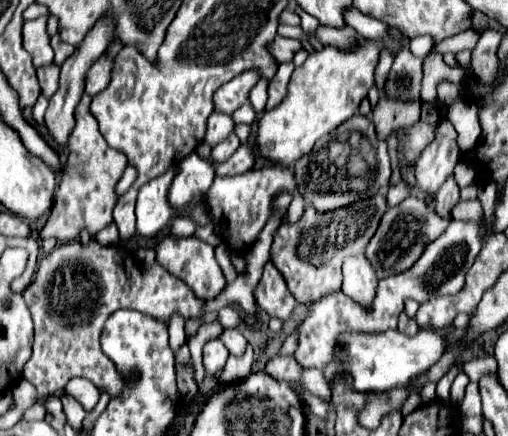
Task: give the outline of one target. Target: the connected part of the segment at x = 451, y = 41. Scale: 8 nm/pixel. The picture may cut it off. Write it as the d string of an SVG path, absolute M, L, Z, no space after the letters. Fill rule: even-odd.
M468 30L468 32L456 34L456 36L452 36L452 38L448 38L448 40L444 40L444 42L438 44L438 46L446 46L446 50L440 50L440 48L436 48L436 50L438 50L438 52L458 52L458 50L454 50L454 48L472 50L472 48L476 46L478 38L480 38L480 36L478 36L474 30Z

